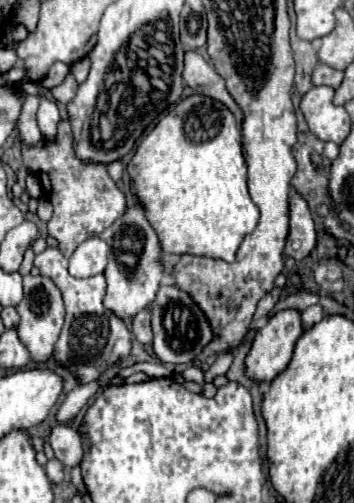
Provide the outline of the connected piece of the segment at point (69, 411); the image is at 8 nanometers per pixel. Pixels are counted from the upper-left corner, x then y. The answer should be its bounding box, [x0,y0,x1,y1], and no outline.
[56,381,100,423]

